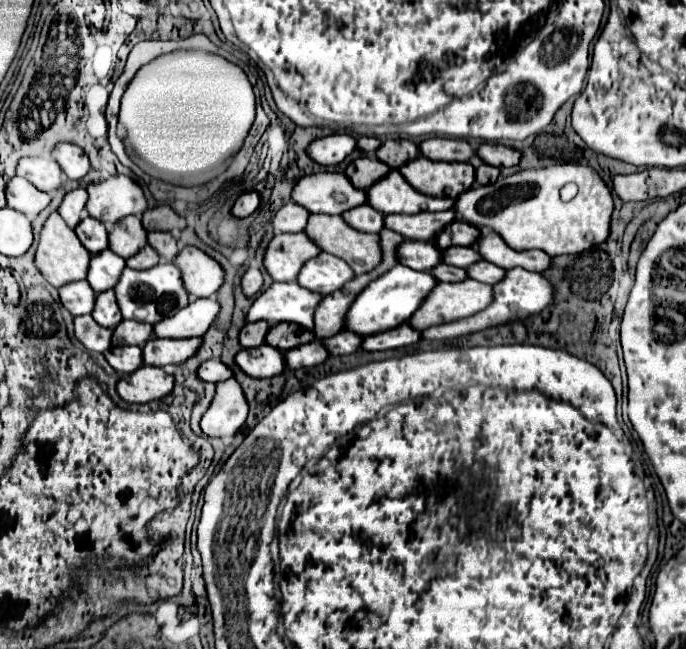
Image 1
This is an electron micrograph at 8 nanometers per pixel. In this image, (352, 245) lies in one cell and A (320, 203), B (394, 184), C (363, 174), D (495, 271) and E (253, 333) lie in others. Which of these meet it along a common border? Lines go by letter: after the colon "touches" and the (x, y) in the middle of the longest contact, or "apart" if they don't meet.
A: touches (326, 213)
B: apart
C: apart
D: apart
E: apart

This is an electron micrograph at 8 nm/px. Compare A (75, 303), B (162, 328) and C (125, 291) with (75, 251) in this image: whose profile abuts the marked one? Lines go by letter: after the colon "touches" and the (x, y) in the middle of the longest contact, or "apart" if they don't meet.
A: touches (71, 282)
B: apart
C: apart

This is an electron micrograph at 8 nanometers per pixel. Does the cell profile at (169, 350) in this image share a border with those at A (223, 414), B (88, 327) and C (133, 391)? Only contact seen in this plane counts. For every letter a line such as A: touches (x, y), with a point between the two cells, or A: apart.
A: apart
B: apart
C: touches (152, 365)

